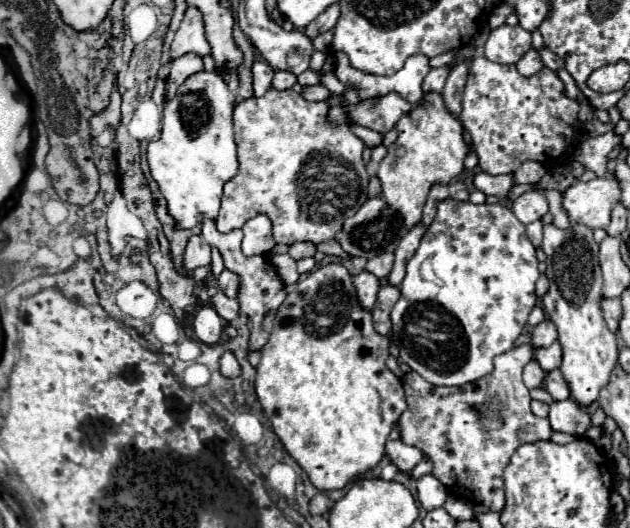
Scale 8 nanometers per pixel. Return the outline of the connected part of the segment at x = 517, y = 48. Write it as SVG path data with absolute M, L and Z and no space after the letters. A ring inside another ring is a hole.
M501 25L485 43L485 57L495 63L517 63L531 49L531 33L523 27Z

